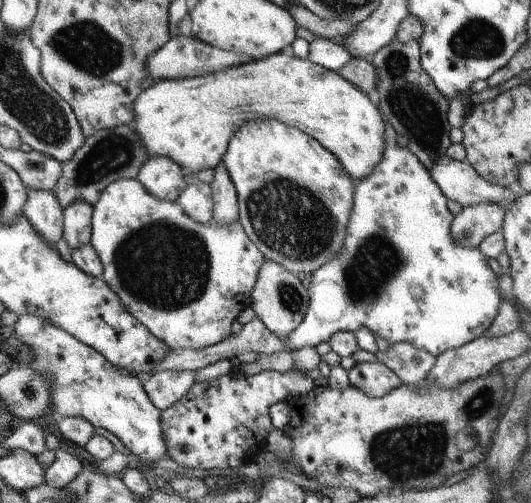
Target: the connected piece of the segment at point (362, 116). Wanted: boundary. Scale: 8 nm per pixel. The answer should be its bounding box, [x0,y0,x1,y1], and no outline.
[132,51,387,180]

